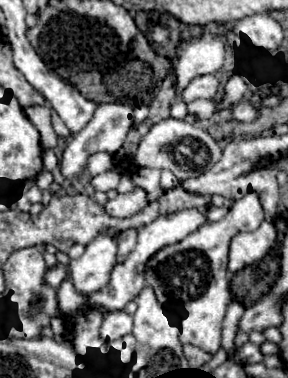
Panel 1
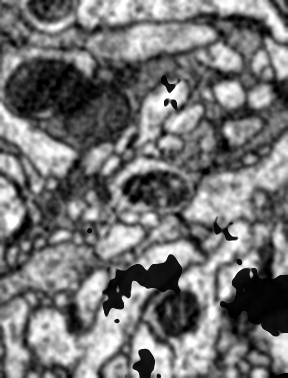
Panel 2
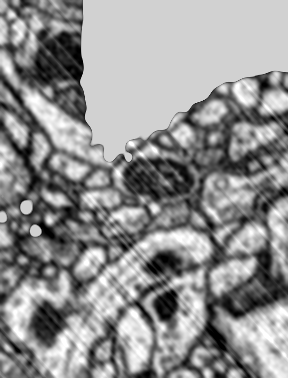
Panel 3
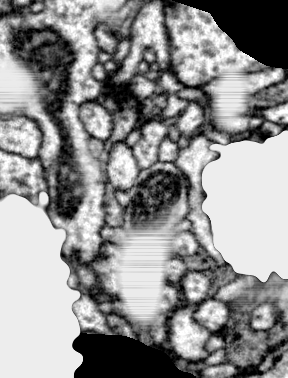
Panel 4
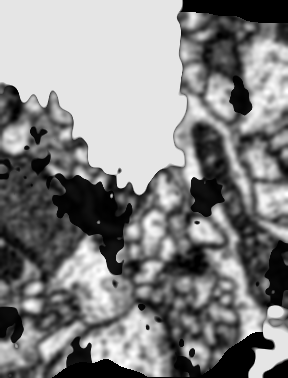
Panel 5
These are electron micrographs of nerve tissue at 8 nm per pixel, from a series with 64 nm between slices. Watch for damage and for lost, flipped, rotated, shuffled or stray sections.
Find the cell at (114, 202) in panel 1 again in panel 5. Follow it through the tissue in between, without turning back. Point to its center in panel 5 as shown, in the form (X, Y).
(168, 195)

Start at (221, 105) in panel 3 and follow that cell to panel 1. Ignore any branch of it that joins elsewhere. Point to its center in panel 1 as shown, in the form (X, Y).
(205, 87)

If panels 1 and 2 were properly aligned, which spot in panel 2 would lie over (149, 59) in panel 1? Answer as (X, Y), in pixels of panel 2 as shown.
(117, 100)

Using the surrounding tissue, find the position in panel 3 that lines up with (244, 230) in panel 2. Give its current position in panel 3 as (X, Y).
(244, 232)

